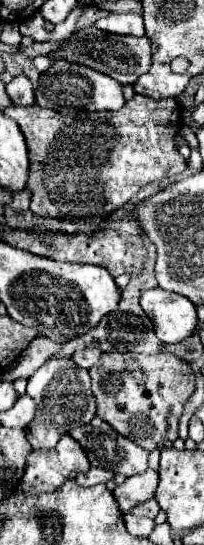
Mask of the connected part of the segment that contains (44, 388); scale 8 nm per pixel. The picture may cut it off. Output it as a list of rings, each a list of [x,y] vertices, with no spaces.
[[[51,357],[45,365],[41,365],[27,383],[27,395],[35,399],[39,405],[39,413],[31,425],[27,425],[27,439],[33,449],[51,449],[57,445],[59,437],[67,433],[67,425],[81,425],[95,417],[95,397],[91,393],[89,371],[75,365],[73,359],[67,357]]]

